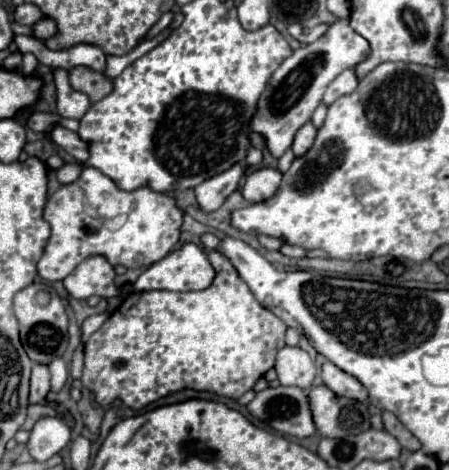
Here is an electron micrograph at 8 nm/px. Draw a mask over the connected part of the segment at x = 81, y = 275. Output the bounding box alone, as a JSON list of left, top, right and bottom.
[65,256,121,300]

